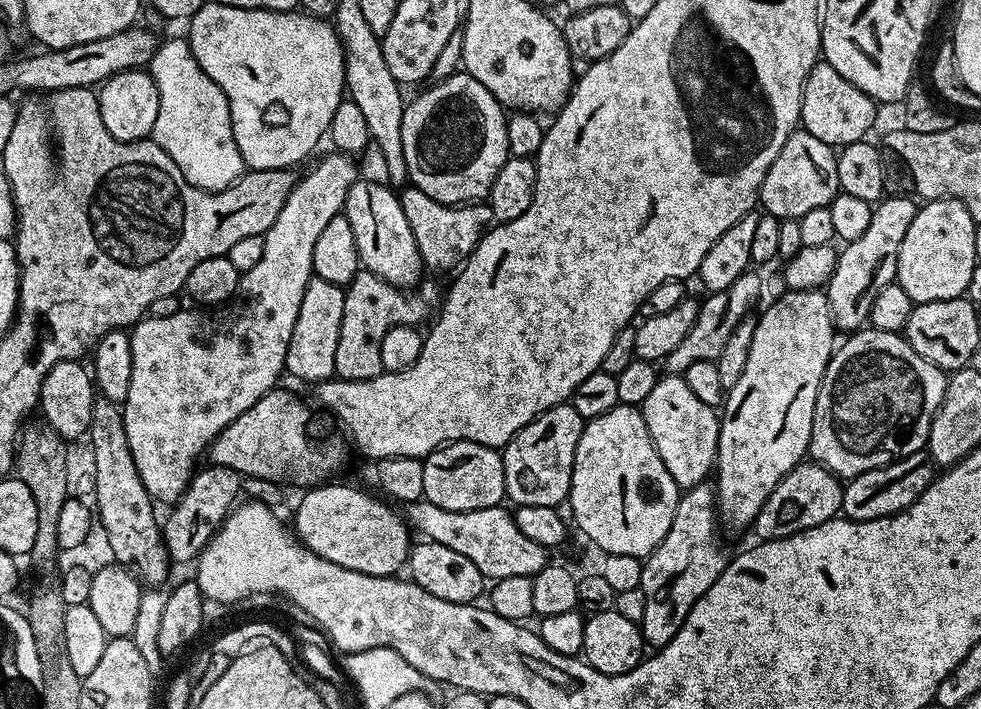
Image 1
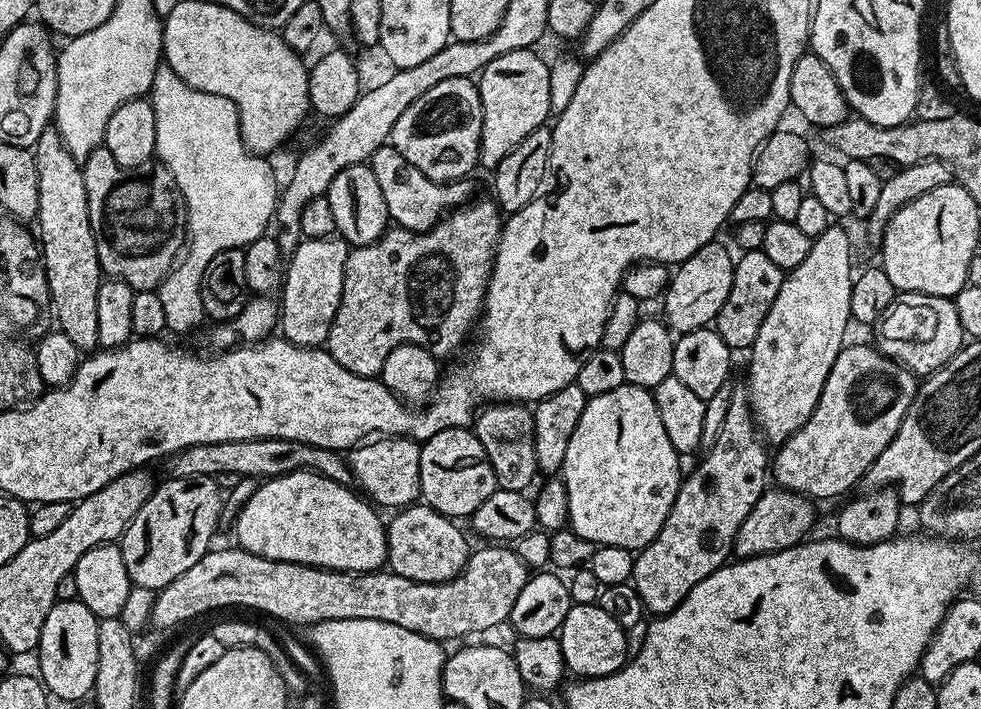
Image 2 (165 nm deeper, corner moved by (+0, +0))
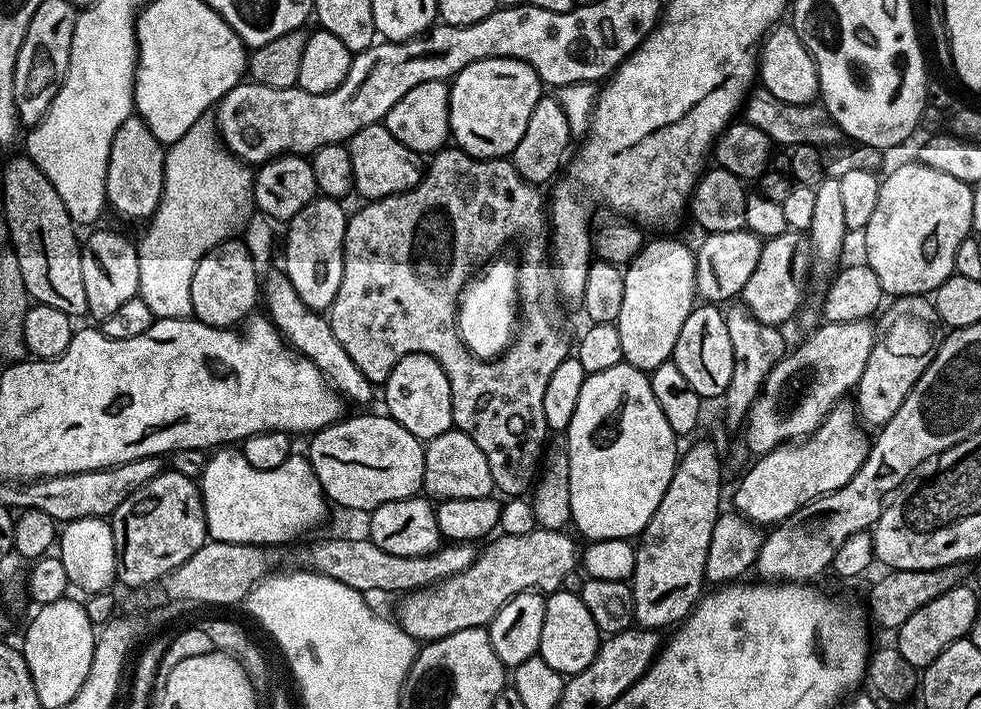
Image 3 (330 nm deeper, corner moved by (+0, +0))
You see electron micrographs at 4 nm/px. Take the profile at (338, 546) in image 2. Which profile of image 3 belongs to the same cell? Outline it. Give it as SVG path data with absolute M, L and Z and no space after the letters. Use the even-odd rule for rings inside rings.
M224 446L213 451L198 475L198 487L202 506L206 514L206 526L209 537L218 542L238 542L239 544L263 544L277 546L316 528L324 520L330 509L329 501L324 495L322 486L310 466L310 462L299 454L289 456L282 466L274 470L258 470L246 462L246 458L235 447Z

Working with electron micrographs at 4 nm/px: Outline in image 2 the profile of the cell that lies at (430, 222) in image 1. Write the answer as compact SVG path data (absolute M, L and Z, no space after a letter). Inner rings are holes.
M387 147L379 148L372 155L370 164L376 170L382 198L386 198L386 208L391 223L401 224L404 227L403 231L408 234L433 231L442 217L451 213L457 206L463 205L467 201L464 199L472 192L467 179L453 180L450 184L439 184L426 178L426 174L422 174L418 166L410 166L410 162L402 158L402 154Z

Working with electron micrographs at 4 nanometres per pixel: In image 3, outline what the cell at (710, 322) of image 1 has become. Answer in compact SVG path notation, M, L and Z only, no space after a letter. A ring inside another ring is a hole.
M791 230L764 240L760 245L758 266L750 274L742 293L742 302L760 322L784 326L800 308L804 287L808 284L808 271L814 265L814 253L809 237Z

